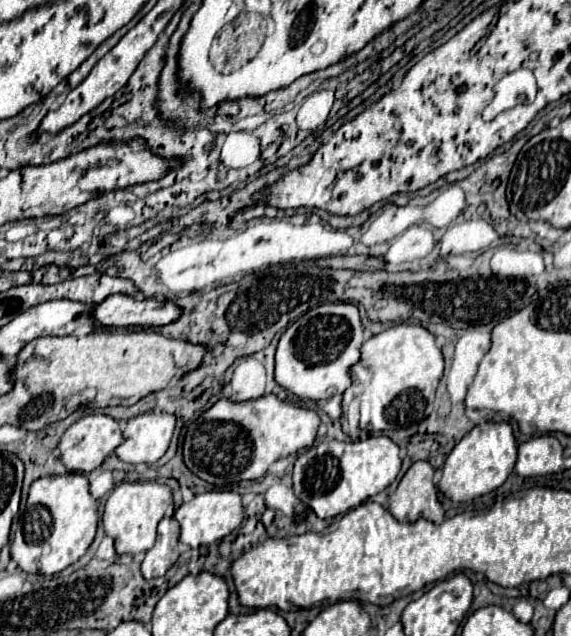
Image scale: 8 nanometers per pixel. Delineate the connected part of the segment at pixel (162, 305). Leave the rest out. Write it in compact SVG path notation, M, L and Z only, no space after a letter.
M112 295L108 297L108 301L102 301L100 305L96 305L96 321L104 327L128 327L128 325L140 325L140 327L162 327L162 325L170 325L174 321L178 321L182 315L182 309L170 301L170 299L142 299L136 301L130 295Z

